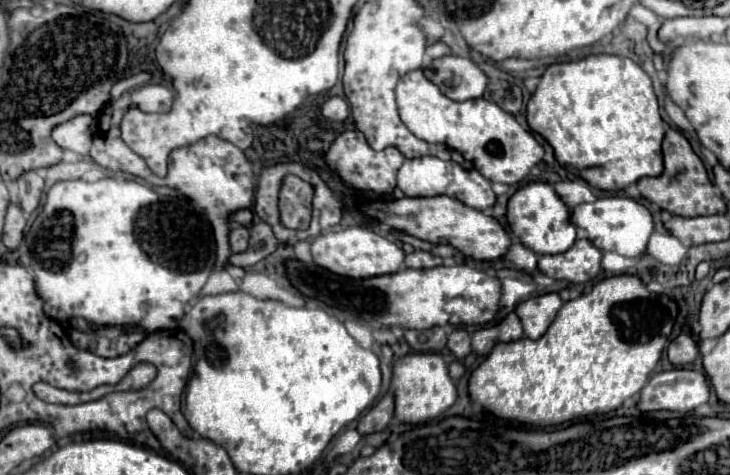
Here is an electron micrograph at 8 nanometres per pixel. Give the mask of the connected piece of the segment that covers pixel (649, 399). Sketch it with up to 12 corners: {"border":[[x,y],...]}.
{"border":[[661,371],[639,409],[693,411],[709,401],[705,373]]}

